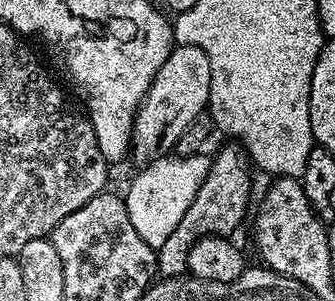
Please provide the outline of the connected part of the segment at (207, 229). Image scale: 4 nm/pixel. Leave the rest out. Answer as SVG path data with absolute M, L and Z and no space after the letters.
M229 146L233 147L225 147L217 156L212 156L209 172L203 185L199 185L199 193L195 193L195 201L187 205L187 213L183 213L179 225L175 225L171 237L167 237L167 241L163 241L163 245L156 248L157 271L162 276L184 276L187 271L187 257L200 239L205 239L209 235L232 236L232 231L244 219L245 210L249 207L251 160L240 146Z

